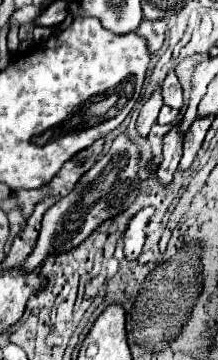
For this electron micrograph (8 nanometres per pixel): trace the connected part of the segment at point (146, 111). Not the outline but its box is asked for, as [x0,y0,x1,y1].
[135,87,163,137]

